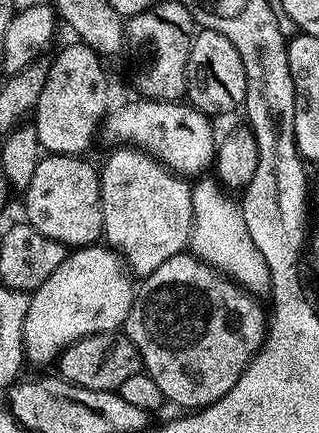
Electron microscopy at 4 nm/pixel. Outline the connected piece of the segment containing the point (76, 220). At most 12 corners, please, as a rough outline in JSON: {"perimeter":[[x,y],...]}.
{"perimeter":[[41,157],[22,191],[28,225],[69,248],[103,235],[100,175]]}

